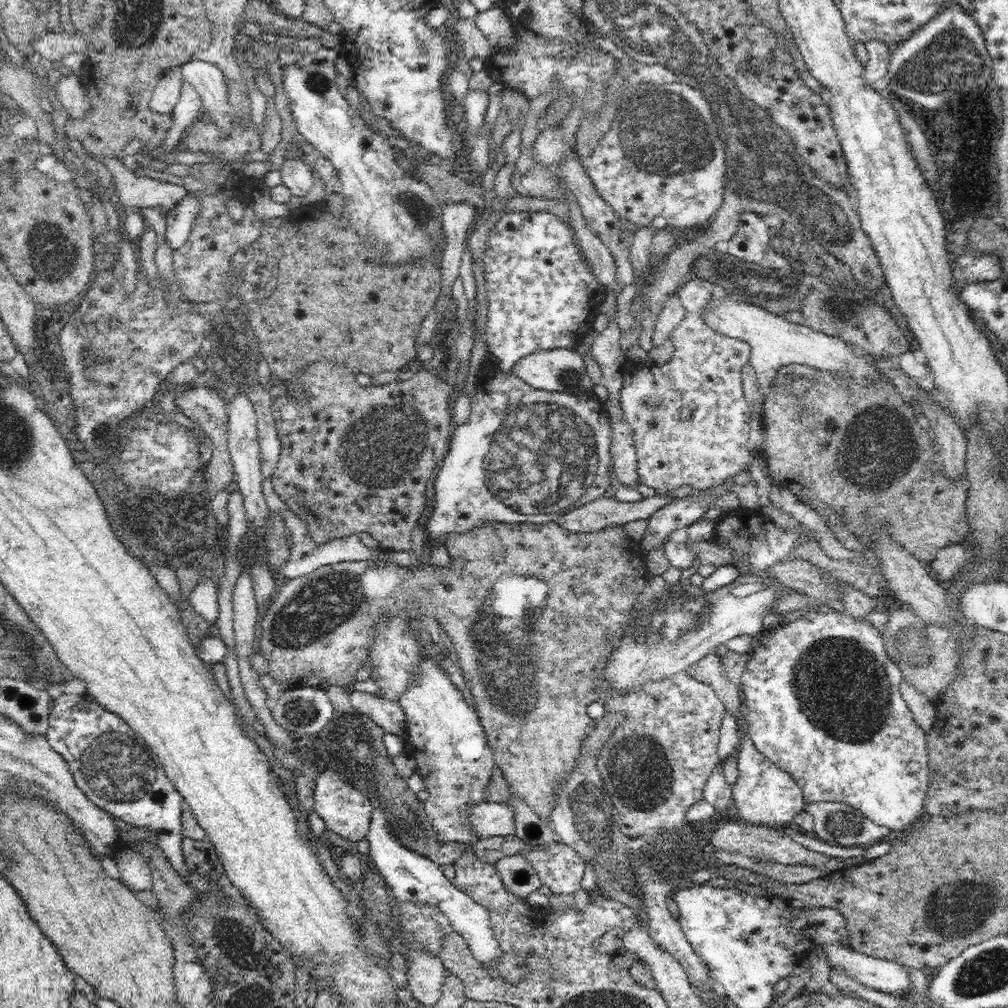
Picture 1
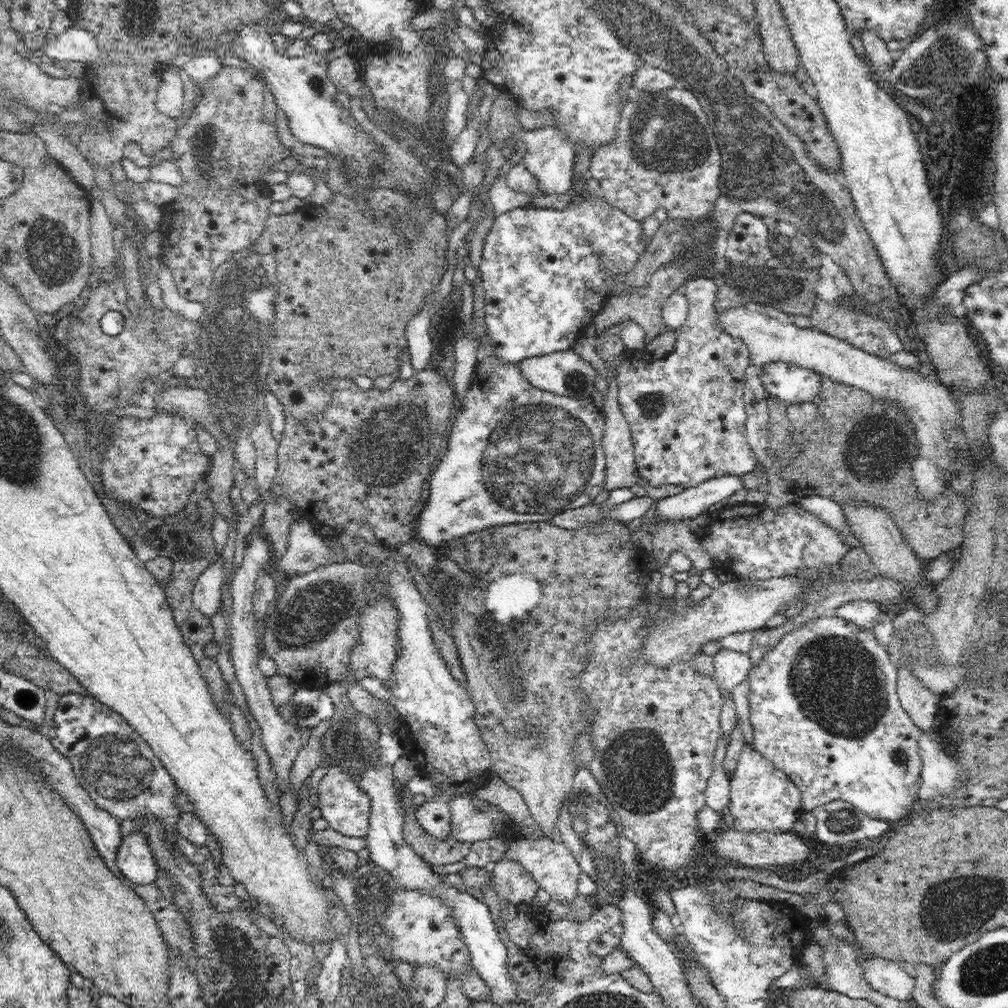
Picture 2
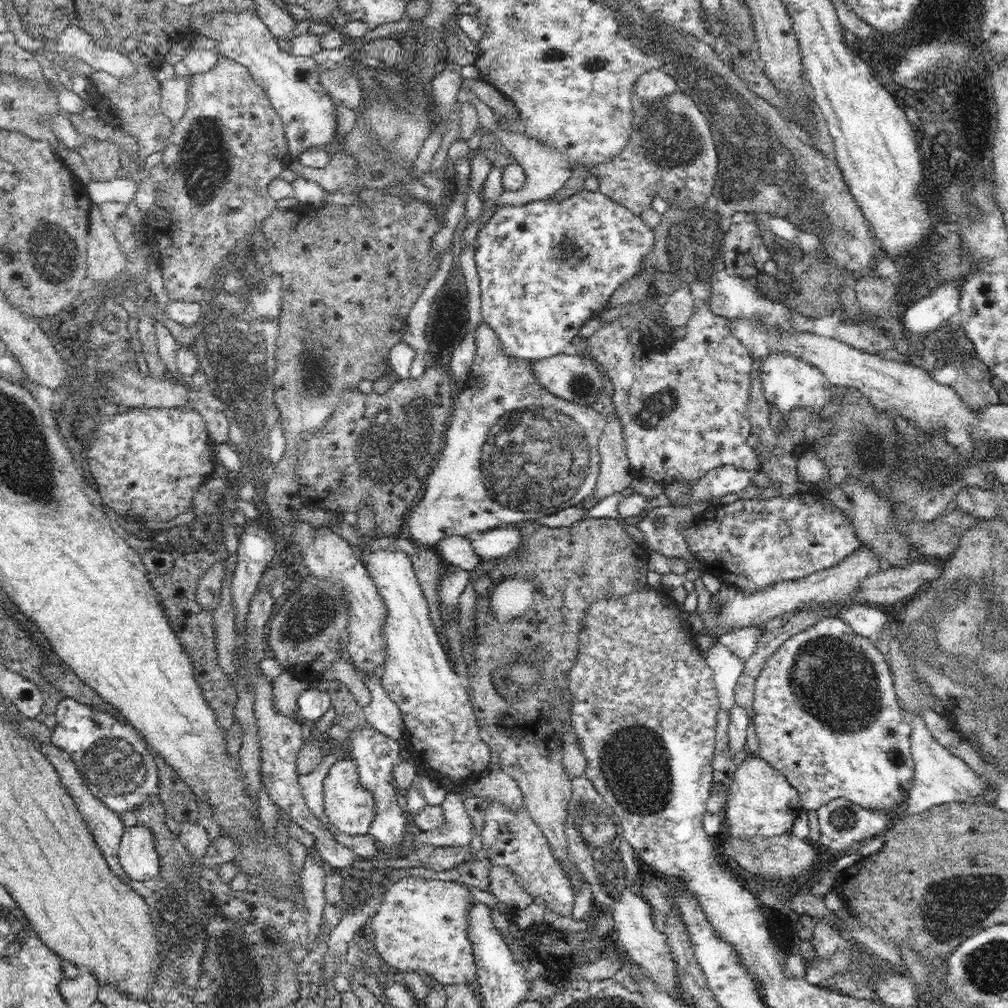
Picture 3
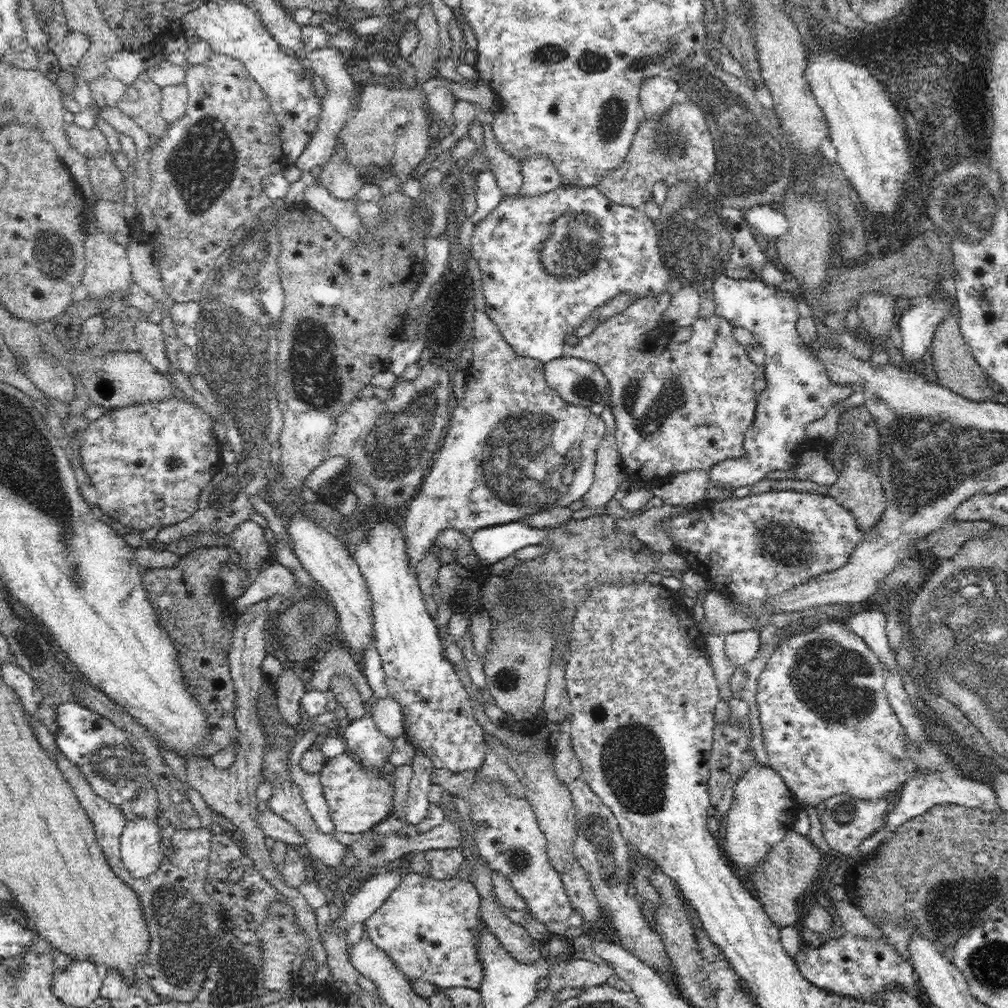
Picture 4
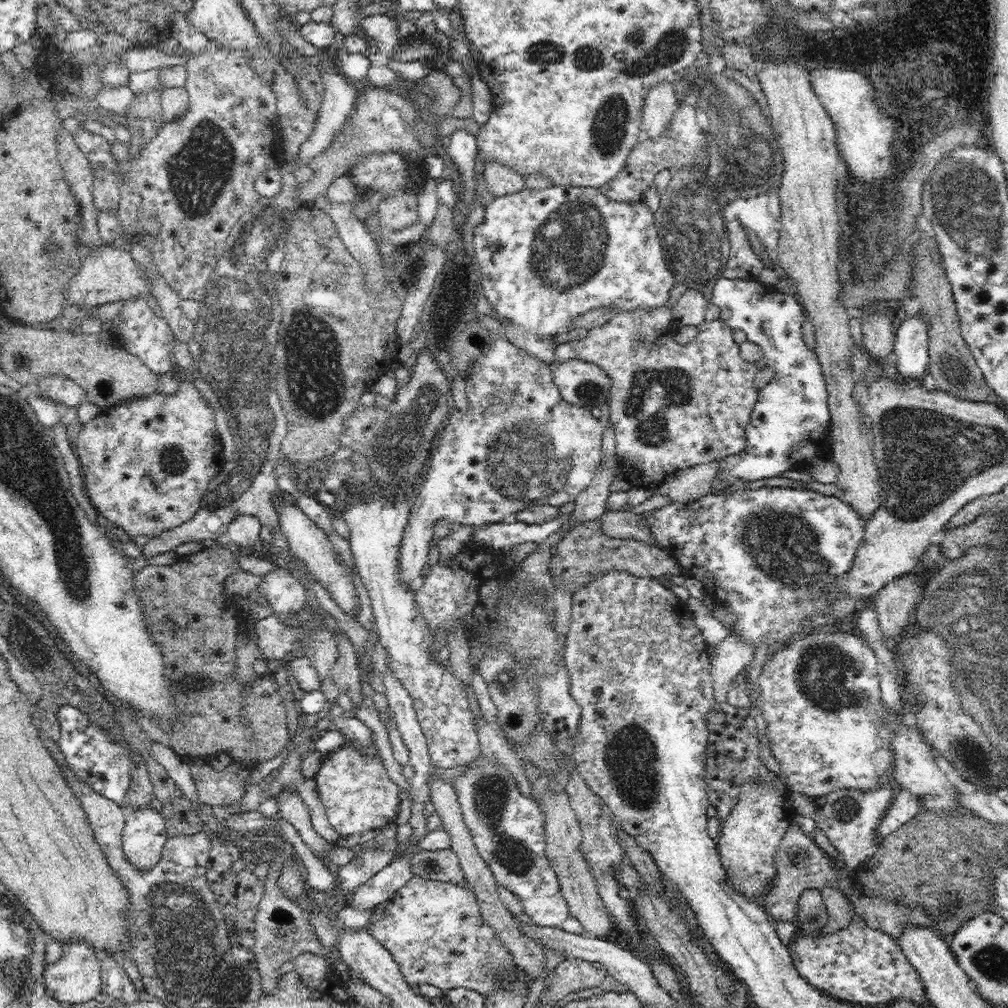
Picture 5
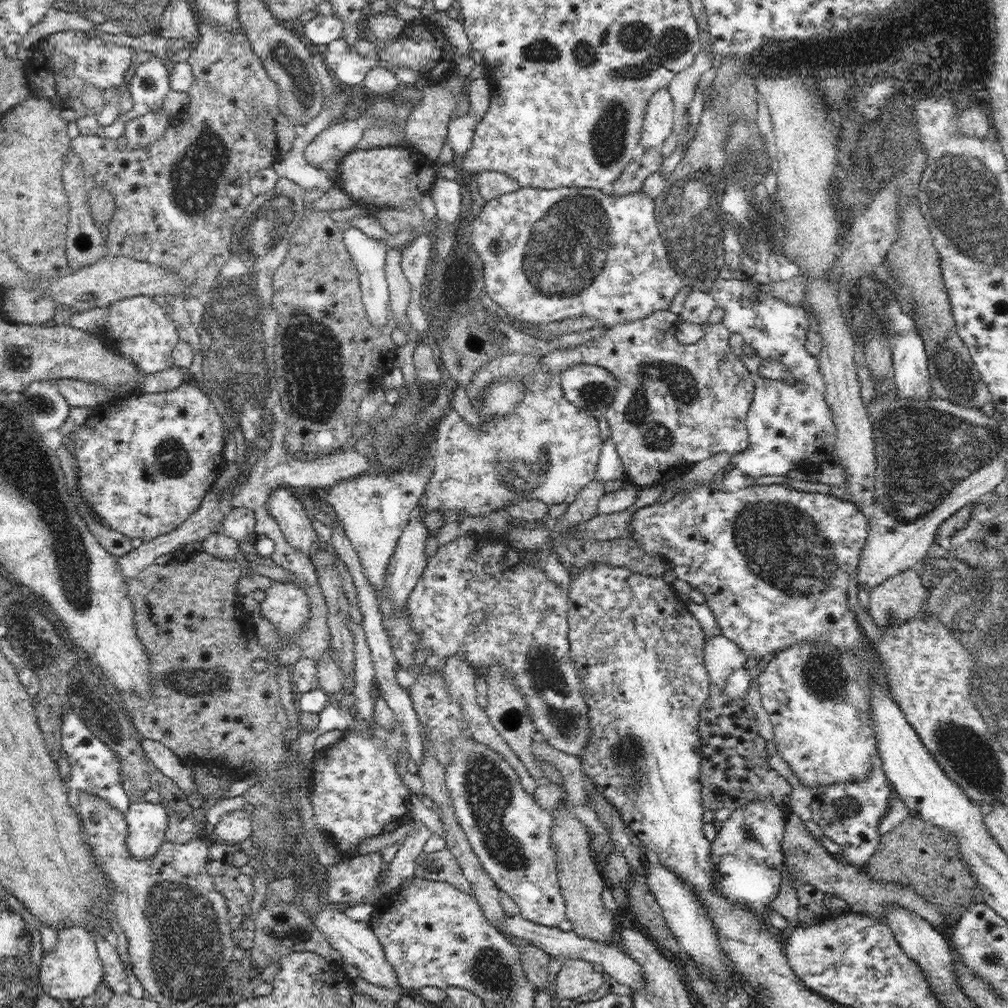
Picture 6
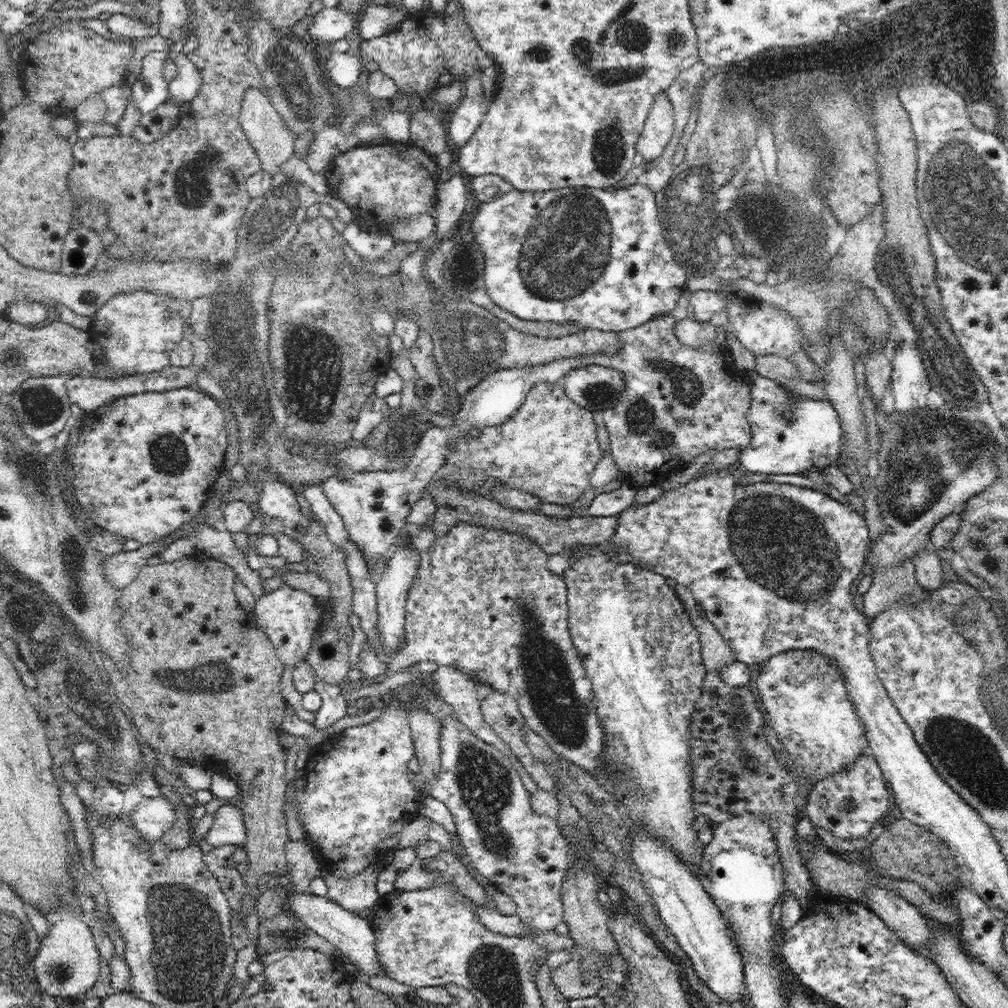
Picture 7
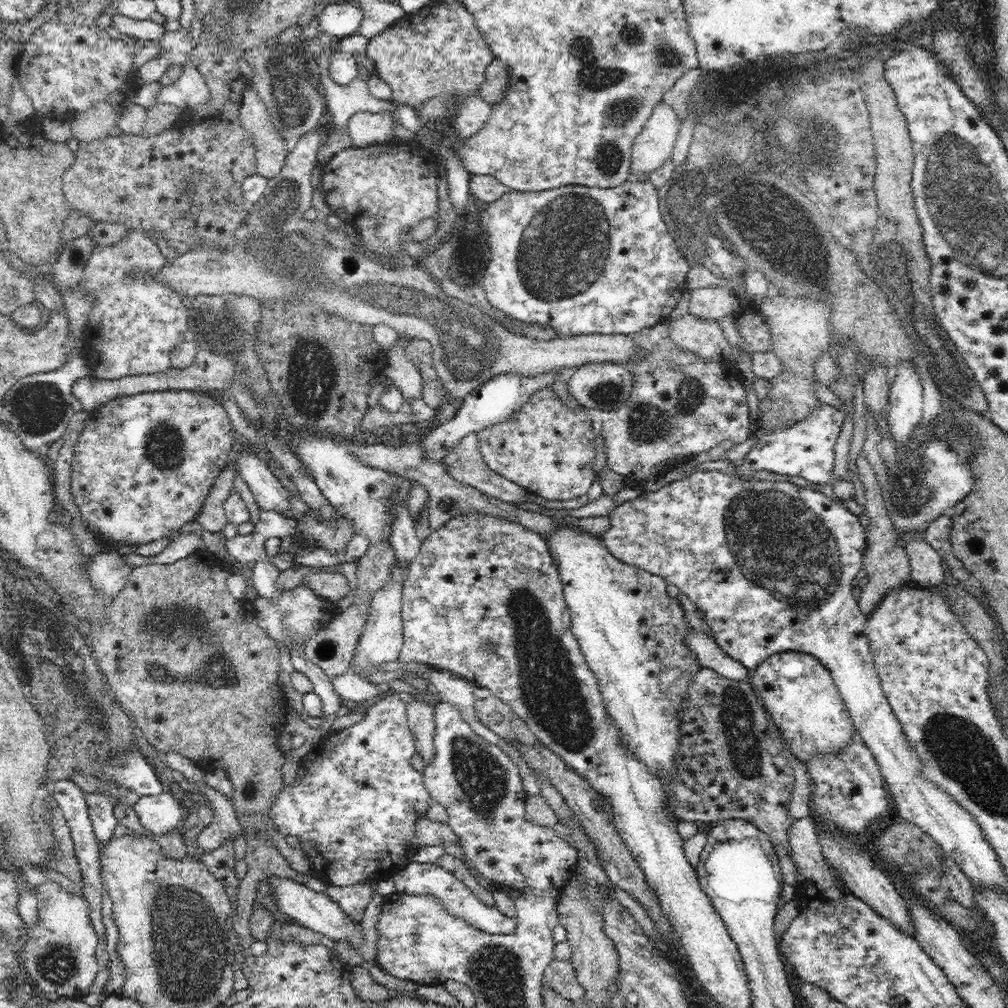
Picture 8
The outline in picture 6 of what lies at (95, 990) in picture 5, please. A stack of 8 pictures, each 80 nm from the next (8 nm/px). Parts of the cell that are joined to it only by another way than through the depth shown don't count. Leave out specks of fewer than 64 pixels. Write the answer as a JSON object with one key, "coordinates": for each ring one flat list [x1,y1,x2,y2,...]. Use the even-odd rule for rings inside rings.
{"coordinates":[[80,925,61,928,50,954,43,954,39,977,46,994,66,1005,94,994,103,979,103,964,98,958,95,936,86,927]]}

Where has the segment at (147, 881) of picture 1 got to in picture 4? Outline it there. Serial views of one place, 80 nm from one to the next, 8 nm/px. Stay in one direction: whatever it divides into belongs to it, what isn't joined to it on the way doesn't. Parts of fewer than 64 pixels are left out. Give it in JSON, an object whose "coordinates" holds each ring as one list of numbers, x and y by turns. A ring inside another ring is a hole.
{"coordinates":[[136,818,124,824,119,838,120,854,126,870,132,877,146,878,162,865,163,838,164,831,154,820]]}

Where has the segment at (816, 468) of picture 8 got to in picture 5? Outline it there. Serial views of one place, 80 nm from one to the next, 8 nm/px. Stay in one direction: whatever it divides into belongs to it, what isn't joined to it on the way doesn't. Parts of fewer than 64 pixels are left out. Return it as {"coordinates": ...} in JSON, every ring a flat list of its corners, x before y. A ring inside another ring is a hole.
{"coordinates":[[720,277,715,282,715,287,713,288,712,294,712,303,718,308,720,308,720,321,725,324,727,327,734,330,742,330,746,334,746,339,751,341,752,343,758,345,763,350,763,356,768,368,772,368,772,371,775,373,774,379,770,380,764,388,761,388,758,393,758,400,756,401,755,407,752,409,752,414,750,417,750,422,748,422,748,426,746,429,746,437,747,442,745,443,745,448,742,452,739,452,735,455,727,456,724,461,720,460,718,464,720,474,730,474,740,479,740,482,743,484,752,482,754,480,760,480,765,478,772,478,772,476,779,476,782,472,786,472,786,470,792,470,792,468,796,468,793,464,806,464,808,461,810,463,810,458,812,456,824,456,824,454,830,454,833,450,830,450,830,437,829,430,830,422,831,422,831,414,829,413,829,404,827,401,828,398,828,389,826,379,824,379,824,372,822,371,822,366,820,366,820,362,818,361,818,356,815,351,808,349,808,346,805,344,803,340,802,326,806,320,805,310,803,306,800,304,800,300,797,296,788,295,784,293,780,293,776,288,772,288,770,286,764,285,759,280,756,281,743,281,740,279,729,279,726,277]]}

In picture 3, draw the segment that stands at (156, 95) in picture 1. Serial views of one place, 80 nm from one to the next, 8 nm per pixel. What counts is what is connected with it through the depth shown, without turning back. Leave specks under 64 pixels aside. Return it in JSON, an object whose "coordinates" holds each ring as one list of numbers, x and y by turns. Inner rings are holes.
{"coordinates":[[183,77,166,78,162,80,161,94,161,111,162,114,170,120,169,124,175,125,180,122,184,116,189,102,190,83]]}

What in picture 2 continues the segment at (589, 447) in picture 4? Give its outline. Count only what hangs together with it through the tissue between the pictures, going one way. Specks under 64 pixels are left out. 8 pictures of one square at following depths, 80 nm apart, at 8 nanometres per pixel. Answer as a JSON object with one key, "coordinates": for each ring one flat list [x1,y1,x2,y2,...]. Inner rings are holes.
{"coordinates":[[486,336,484,338,484,344,477,349,477,364,476,364,476,372,474,382,470,385,468,392,464,395,464,400,459,408,459,411,455,412,454,421,452,422,452,426,450,426,449,438,448,438,448,450,445,450,445,453,441,456,441,461,437,463,437,469,433,470,431,474,431,478,428,482,427,488,427,497,426,503,424,505,424,510,421,510,419,517,417,518,417,526,415,528,415,532,424,540,426,544,429,544,435,548,439,548,448,540,453,540,454,538,460,538,464,536,468,536,470,533,478,532,480,530,484,530,486,528,490,528,490,526,498,526,498,525,512,525,516,523,523,523,523,522,538,522,538,521,550,521,553,516,564,512,567,508,573,509,576,507,584,506,585,504,592,503,593,500,605,489,604,488,604,481,605,481,605,454,604,449,602,449,602,436,604,436,605,430,605,418,603,415,602,409,599,409,594,405,592,401,592,397,589,398,570,398,569,396,562,396,560,394,556,394,554,392,548,392,547,390,542,390,532,386,528,383,528,380,521,375,519,371,519,364,512,363,509,364,508,362,503,362,499,359,499,357,494,353,492,349,491,339,490,336]]}

